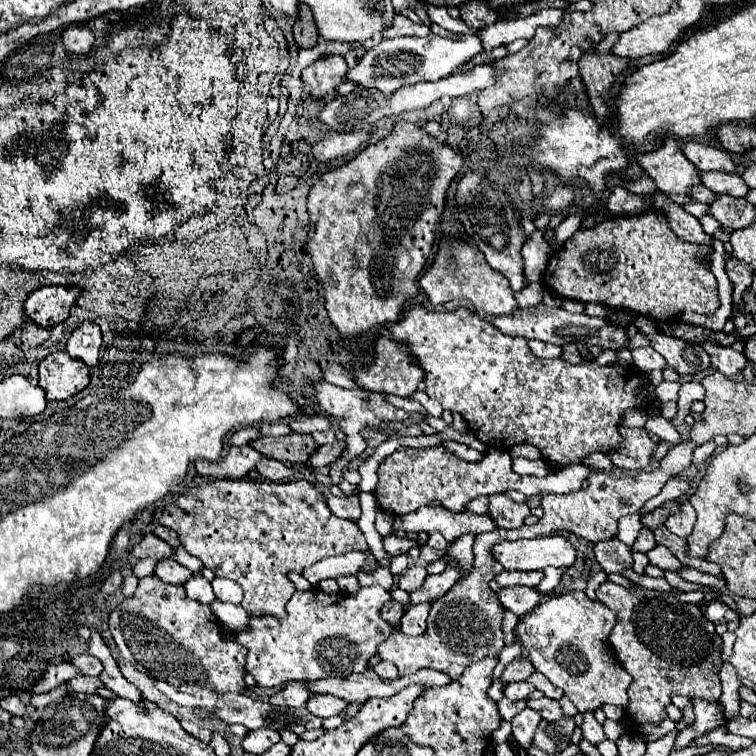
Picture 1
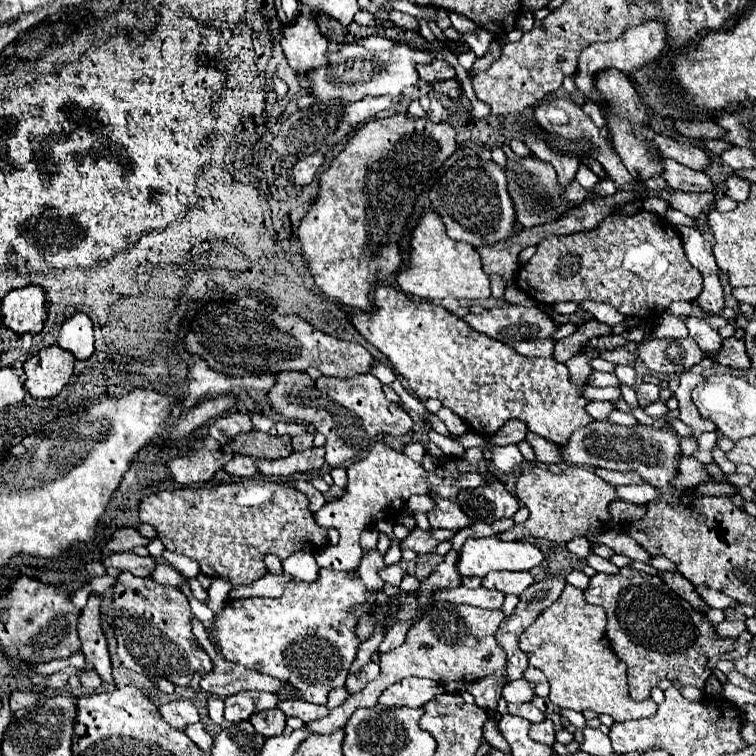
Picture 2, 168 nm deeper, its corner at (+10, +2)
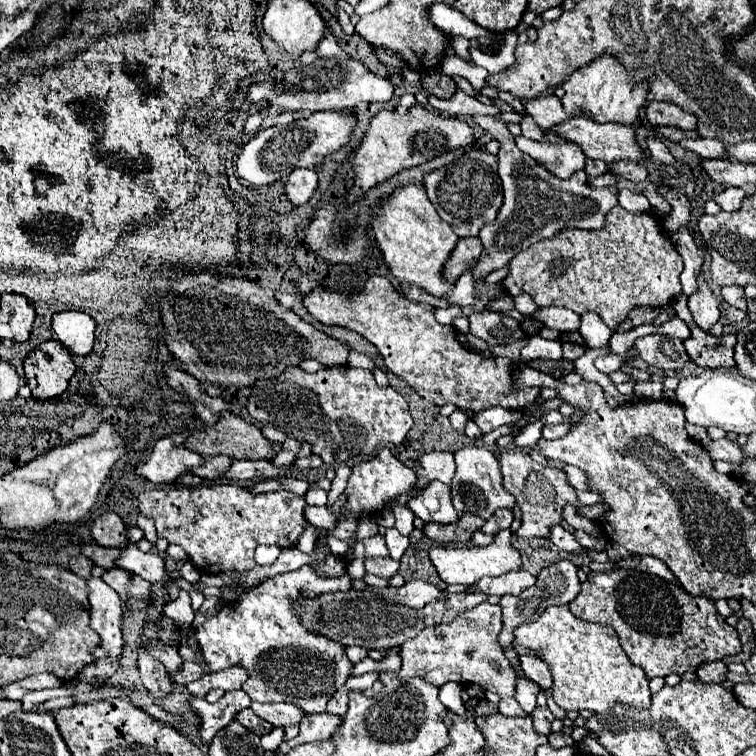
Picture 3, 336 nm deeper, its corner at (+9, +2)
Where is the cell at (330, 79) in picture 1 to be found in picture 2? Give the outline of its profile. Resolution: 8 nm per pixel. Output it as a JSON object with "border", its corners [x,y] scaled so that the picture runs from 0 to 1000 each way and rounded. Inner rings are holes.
{"border":[[[403,20],[374,36],[372,62],[382,86],[396,99],[433,86],[433,52],[425,46],[419,30]]]}

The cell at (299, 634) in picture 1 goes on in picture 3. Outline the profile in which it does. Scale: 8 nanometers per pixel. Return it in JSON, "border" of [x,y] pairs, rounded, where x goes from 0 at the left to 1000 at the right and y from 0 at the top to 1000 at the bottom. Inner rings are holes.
{"border":[[[423,726],[415,745],[402,747],[386,758],[365,761],[320,784],[317,792],[299,795],[286,813],[254,832],[262,848],[265,872],[243,872],[233,890],[222,890],[225,901],[233,906],[249,906],[272,890],[320,880],[331,890],[328,901],[320,906],[320,914],[325,914],[333,927],[389,930],[399,938],[402,946],[429,943],[434,925],[458,903],[466,877],[460,874],[452,853],[410,837],[394,821],[386,808],[386,795],[463,779],[460,761],[447,766],[426,766],[415,758],[415,747],[421,747],[421,742],[431,739],[434,734],[439,734],[434,726]]]}

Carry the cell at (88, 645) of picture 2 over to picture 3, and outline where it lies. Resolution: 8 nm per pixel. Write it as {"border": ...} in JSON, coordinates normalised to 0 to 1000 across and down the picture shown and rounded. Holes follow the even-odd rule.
{"border":[[[122,763],[116,769],[116,792],[122,800],[119,827],[135,843],[135,856],[146,864],[143,872],[153,872],[161,864],[161,792],[135,766]]]}

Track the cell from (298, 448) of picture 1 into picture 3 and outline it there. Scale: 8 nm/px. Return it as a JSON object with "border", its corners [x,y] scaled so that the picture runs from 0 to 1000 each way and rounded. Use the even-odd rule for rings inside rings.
{"border":[[[304,544],[294,546],[294,552],[288,554],[288,562],[267,565],[265,570],[257,567],[257,570],[249,575],[249,581],[246,581],[246,591],[249,591],[251,597],[259,597],[259,599],[267,602],[267,604],[302,602],[304,607],[352,607],[352,610],[354,610],[354,607],[362,607],[365,599],[373,594],[370,586],[354,583],[354,581],[344,573],[344,567],[341,567],[336,560],[331,560],[331,557],[325,557],[325,554],[315,552],[315,549],[310,549],[310,546],[304,546]]]}

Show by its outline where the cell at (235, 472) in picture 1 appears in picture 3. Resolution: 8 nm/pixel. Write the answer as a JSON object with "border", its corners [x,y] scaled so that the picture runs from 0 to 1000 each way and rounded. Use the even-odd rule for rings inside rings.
{"border":[[[251,570],[225,573],[204,586],[201,602],[190,610],[177,615],[180,628],[201,636],[201,639],[230,639],[238,628],[249,626],[254,618],[265,618],[270,604],[243,591],[243,583]]]}

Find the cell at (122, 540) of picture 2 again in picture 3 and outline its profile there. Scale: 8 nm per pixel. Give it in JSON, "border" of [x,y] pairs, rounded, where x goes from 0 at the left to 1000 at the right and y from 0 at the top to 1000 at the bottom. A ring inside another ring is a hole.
{"border":[[[138,679],[122,692],[122,710],[135,724],[167,724],[167,697],[153,679]]]}

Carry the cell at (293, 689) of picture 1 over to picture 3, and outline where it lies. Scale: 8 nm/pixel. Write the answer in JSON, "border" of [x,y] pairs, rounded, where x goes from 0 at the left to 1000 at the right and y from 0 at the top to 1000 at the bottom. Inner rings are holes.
{"border":[[[320,911],[302,914],[288,930],[275,930],[272,925],[251,925],[251,938],[265,948],[262,978],[275,985],[280,975],[304,954],[310,954],[310,946],[325,935],[331,935],[331,922]]]}

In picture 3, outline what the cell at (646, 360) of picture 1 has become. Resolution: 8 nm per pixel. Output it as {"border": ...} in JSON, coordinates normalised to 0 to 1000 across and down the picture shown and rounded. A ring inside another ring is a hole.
{"border":[[[804,467],[804,470],[799,470],[799,472],[791,472],[791,475],[786,478],[786,483],[788,483],[788,488],[794,488],[796,493],[804,496],[804,493],[820,488],[820,483],[823,483],[823,472]]]}

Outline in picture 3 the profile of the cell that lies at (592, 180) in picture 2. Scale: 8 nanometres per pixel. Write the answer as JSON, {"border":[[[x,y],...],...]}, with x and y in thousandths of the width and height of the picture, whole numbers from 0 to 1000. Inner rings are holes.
{"border":[[[778,210],[775,213],[775,231],[796,231],[796,229],[802,229],[802,224],[804,224],[804,218],[799,216],[799,213],[791,213],[791,210]]]}

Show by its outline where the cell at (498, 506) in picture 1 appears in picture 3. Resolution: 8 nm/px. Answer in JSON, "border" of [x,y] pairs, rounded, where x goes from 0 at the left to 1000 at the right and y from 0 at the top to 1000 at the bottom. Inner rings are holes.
{"border":[[[611,591],[601,599],[603,626],[595,642],[598,665],[606,679],[624,679],[638,687],[648,687],[651,679],[661,671],[680,671],[680,657],[664,644],[664,628],[656,602],[643,591]]]}

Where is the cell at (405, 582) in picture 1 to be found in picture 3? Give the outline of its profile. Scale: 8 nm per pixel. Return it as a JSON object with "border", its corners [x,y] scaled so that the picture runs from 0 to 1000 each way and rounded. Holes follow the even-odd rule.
{"border":[[[495,737],[495,739],[481,739],[481,753],[484,758],[516,766],[521,758],[526,758],[529,745],[521,742],[519,737]]]}

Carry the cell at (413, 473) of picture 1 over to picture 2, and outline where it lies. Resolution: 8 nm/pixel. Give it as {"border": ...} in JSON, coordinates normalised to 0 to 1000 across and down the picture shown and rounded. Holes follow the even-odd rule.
{"border":[[[496,586],[483,607],[464,612],[459,618],[459,628],[462,628],[459,652],[446,663],[430,665],[417,679],[417,687],[422,694],[443,697],[451,705],[451,716],[443,724],[430,724],[425,731],[417,734],[422,750],[440,753],[440,755],[470,753],[478,742],[478,724],[475,724],[478,702],[491,692],[499,692],[504,687],[517,687],[517,679],[530,676],[544,655],[573,649],[581,657],[602,660],[610,647],[628,647],[636,642],[647,642],[647,636],[657,634],[652,618],[649,618],[649,610],[644,610],[639,604],[639,597],[634,591],[618,594],[612,599],[612,604],[607,604],[607,607],[599,607],[599,604],[594,604],[591,610],[583,607],[583,610],[578,610],[575,623],[562,623],[557,612],[549,612],[544,604],[512,591],[509,586]],[[610,610],[631,618],[634,623],[610,626],[604,618]]]}

